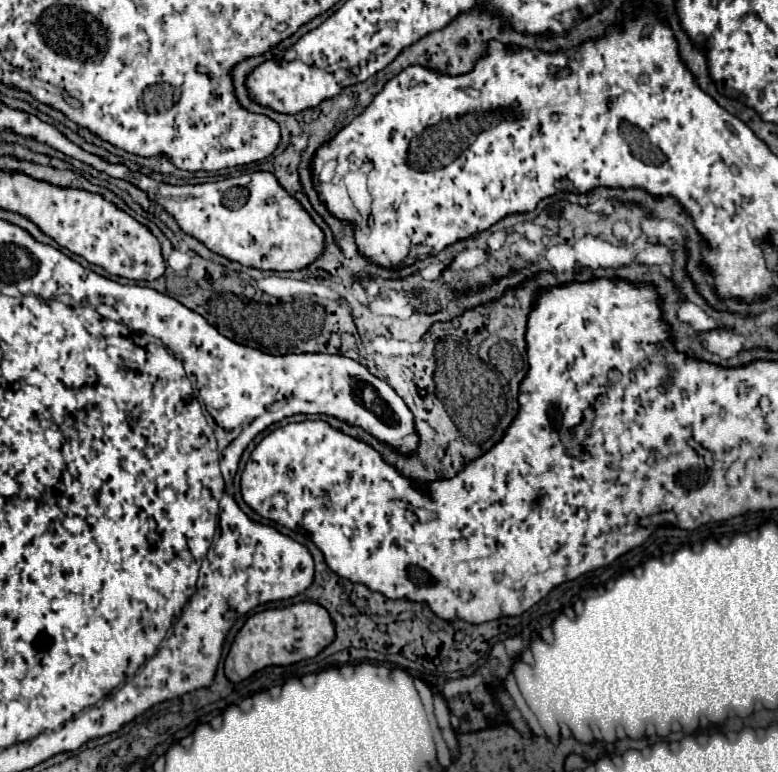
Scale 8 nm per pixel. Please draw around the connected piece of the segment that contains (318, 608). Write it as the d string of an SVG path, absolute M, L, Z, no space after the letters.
M302 601L282 609L266 609L254 613L238 631L230 647L230 653L224 663L226 677L232 683L240 683L264 667L290 665L302 659L312 659L324 647L328 647L334 641L334 637L336 637L334 623L328 611L322 605L312 601Z

